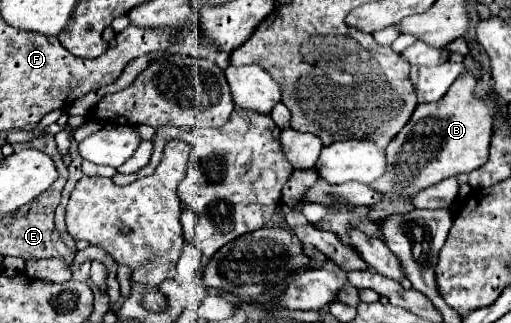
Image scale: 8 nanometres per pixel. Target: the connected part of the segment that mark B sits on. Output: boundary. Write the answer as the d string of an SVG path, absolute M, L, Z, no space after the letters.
M465 72L463 76L459 76L453 82L447 96L443 96L439 102L419 104L417 110L413 112L411 120L407 122L407 126L385 148L387 172L383 178L375 180L371 184L371 188L385 194L385 198L381 202L389 202L389 210L385 208L385 212L383 212L383 210L377 210L375 206L371 206L371 214L367 218L359 218L351 212L353 206L329 206L335 212L325 216L315 226L335 232L341 238L341 242L345 242L349 246L351 246L351 240L347 236L347 228L357 228L371 238L379 238L381 234L375 228L377 222L391 214L397 214L397 212L409 212L413 208L407 202L409 196L413 196L415 192L419 192L431 184L441 182L449 176L459 176L463 172L469 174L471 170L483 166L489 158L489 144L491 144L491 136L493 136L493 118L495 116L493 116L493 110L487 104L487 100L475 96L475 84L477 84L477 78L471 72Z

